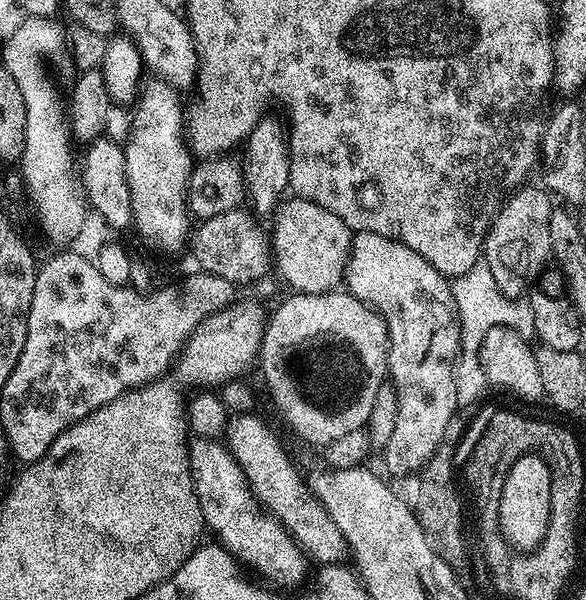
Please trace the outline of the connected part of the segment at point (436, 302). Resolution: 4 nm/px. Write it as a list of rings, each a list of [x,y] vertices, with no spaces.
[[[367,231],[351,238],[344,283],[351,295],[381,315],[390,334],[388,379],[398,394],[398,412],[396,429],[384,443],[386,467],[394,475],[421,472],[436,453],[445,426],[459,410],[454,364],[462,338],[450,283],[408,245]]]

